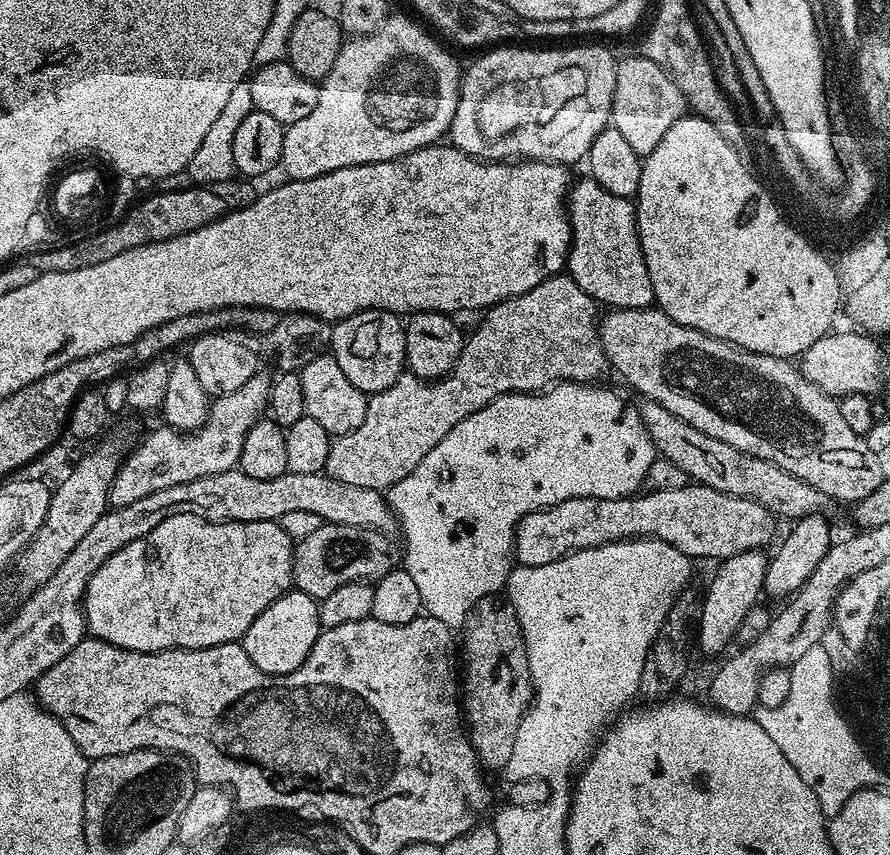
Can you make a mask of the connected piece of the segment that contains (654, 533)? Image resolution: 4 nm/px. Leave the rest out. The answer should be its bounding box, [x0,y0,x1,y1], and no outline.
[514,482,777,566]

